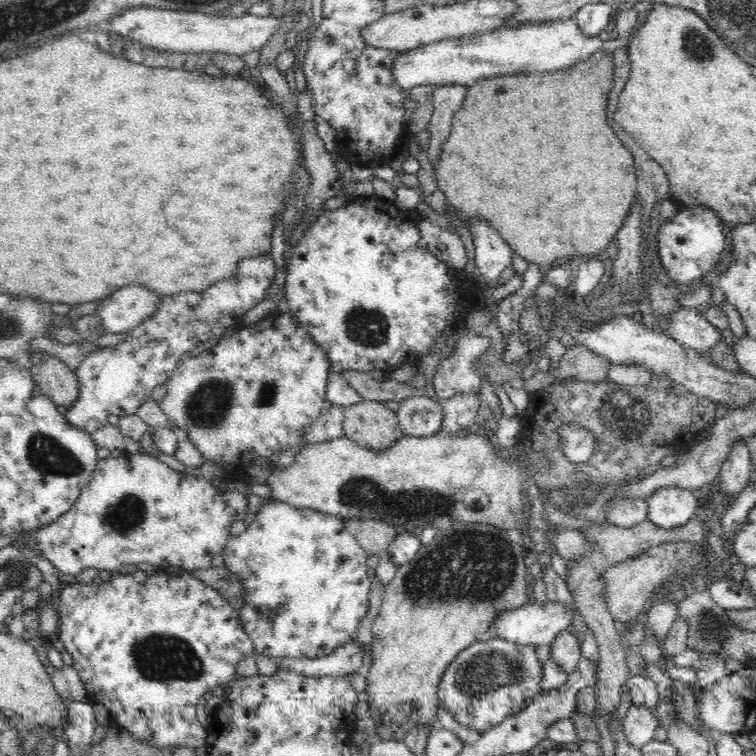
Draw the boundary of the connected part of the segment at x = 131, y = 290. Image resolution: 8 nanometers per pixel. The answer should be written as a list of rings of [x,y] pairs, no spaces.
[[[126,286],[98,302],[95,314],[102,329],[110,334],[130,332],[158,310],[162,298],[144,286]]]

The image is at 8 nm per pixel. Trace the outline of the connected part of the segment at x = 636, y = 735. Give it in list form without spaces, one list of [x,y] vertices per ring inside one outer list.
[[[631,703],[623,720],[622,729],[626,733],[628,743],[641,750],[654,740],[658,725],[658,719],[656,719],[653,709]]]

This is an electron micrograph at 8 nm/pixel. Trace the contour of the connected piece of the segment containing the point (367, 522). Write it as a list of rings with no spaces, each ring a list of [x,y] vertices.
[[[349,519],[345,522],[345,528],[364,548],[368,557],[386,553],[391,542],[400,534],[392,524],[378,519]]]

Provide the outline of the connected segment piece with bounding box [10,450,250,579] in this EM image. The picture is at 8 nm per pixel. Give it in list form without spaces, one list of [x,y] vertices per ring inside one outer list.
[[[121,450],[113,453],[104,459],[97,459],[97,465],[93,472],[92,480],[86,485],[86,489],[82,490],[80,497],[75,506],[61,518],[58,518],[54,523],[47,525],[46,527],[40,527],[36,534],[28,534],[28,536],[22,536],[20,540],[16,540],[10,545],[14,548],[31,548],[36,553],[42,553],[42,557],[48,559],[52,565],[62,574],[64,579],[73,578],[76,574],[80,574],[86,570],[86,568],[96,568],[100,571],[117,572],[120,566],[126,566],[128,564],[139,565],[142,563],[149,563],[156,568],[170,568],[176,570],[182,570],[186,572],[192,572],[200,569],[208,569],[212,566],[212,560],[214,554],[222,553],[225,544],[232,535],[230,534],[230,528],[232,524],[238,520],[248,520],[249,512],[248,498],[250,492],[247,494],[240,493],[238,491],[227,490],[225,493],[221,492],[219,488],[213,488],[211,481],[207,481],[203,478],[196,478],[192,475],[185,474],[182,471],[174,471],[170,469],[166,463],[157,459],[156,454],[143,454],[133,452],[129,450]]]

